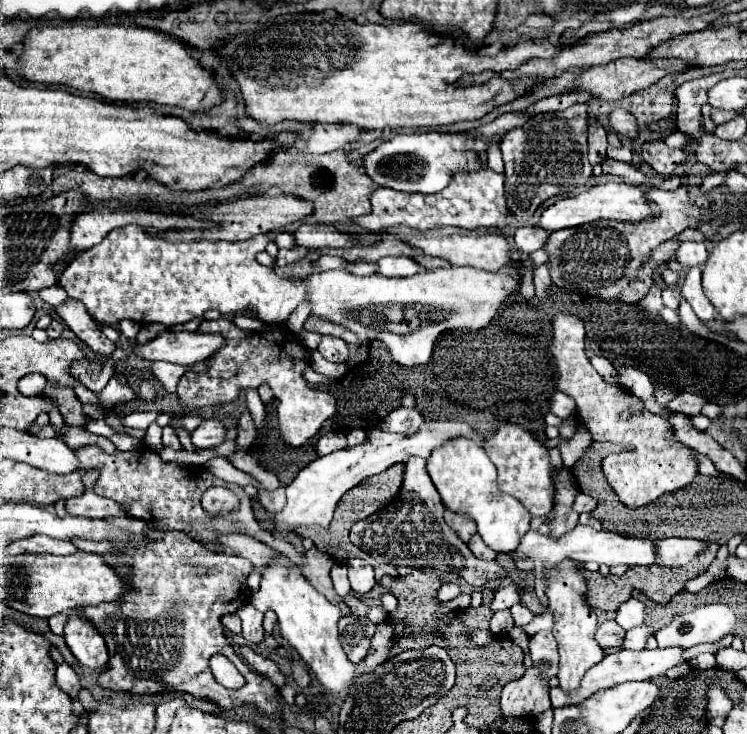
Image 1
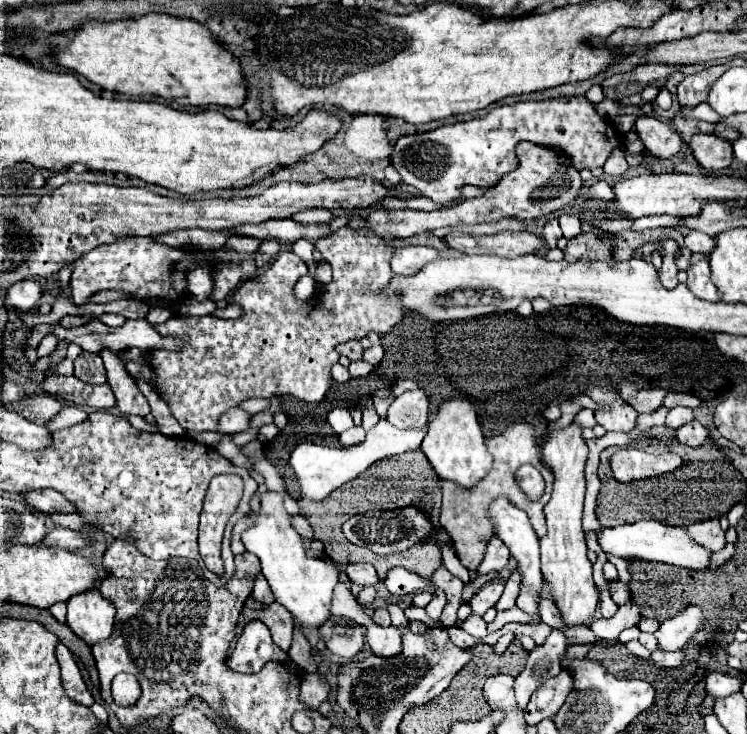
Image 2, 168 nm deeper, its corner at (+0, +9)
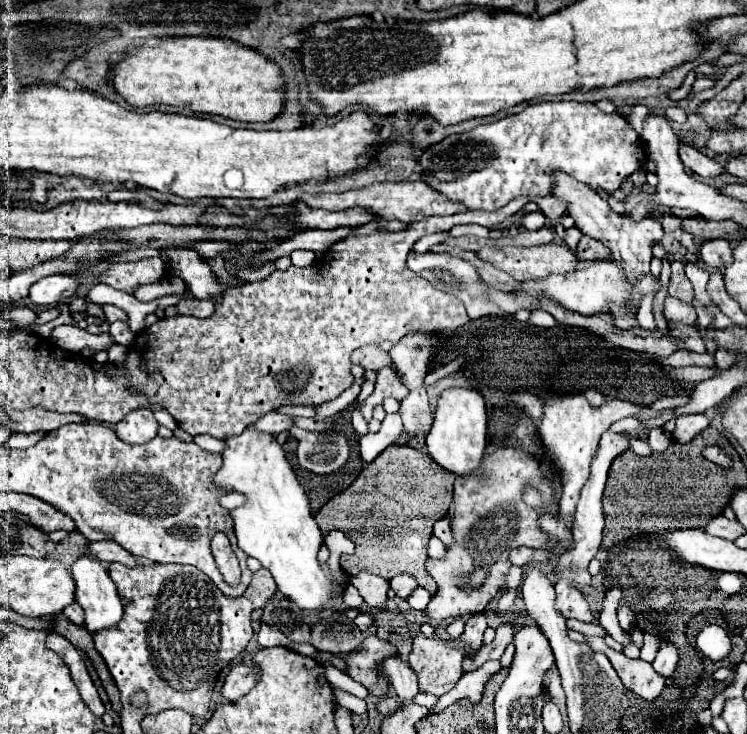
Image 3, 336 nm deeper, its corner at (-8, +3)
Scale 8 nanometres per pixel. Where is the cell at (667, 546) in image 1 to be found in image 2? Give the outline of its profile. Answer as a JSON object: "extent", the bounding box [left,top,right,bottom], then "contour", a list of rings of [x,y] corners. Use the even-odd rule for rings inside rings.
{"extent":[687,520,725,552],"contour":[[[707,520],[707,522],[699,522],[699,524],[691,524],[687,528],[687,534],[705,550],[709,552],[717,552],[725,546],[725,534],[719,528],[719,522],[715,520]]]}

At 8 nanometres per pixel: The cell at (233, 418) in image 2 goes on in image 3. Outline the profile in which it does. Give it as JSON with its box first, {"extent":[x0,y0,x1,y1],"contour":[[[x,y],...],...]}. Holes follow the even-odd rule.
{"extent":[251,412,295,434],"contour":[[[271,412],[271,414],[265,414],[263,418],[259,418],[259,422],[251,424],[251,426],[255,426],[257,430],[263,430],[263,432],[269,432],[269,434],[279,434],[283,430],[289,430],[293,424],[295,422],[291,416],[285,416],[281,412]]]}

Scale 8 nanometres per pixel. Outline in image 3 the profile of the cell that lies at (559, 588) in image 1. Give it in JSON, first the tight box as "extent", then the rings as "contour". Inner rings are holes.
{"extent":[539,394,641,524],"contour":[[[575,394],[575,396],[557,396],[557,398],[543,398],[543,418],[539,424],[539,434],[543,444],[547,446],[555,466],[559,468],[561,476],[563,476],[563,496],[561,496],[561,520],[571,524],[573,522],[573,514],[575,514],[575,506],[579,500],[579,490],[583,488],[583,482],[587,482],[589,478],[589,466],[591,466],[591,452],[595,452],[595,446],[601,438],[601,434],[605,430],[609,430],[609,426],[621,418],[627,416],[637,416],[641,412],[641,406],[629,404],[629,402],[621,402],[621,400],[611,400],[605,402],[603,406],[595,408],[587,402],[587,398],[583,394]]]}

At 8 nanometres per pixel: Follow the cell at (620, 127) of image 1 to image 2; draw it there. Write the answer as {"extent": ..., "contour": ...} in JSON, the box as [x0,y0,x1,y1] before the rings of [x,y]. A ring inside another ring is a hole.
{"extent":[635,116,681,158],"contour":[[[639,116],[635,120],[635,130],[639,138],[643,140],[645,148],[659,158],[671,158],[681,150],[681,138],[679,134],[667,126],[665,122],[651,118],[651,116]]]}

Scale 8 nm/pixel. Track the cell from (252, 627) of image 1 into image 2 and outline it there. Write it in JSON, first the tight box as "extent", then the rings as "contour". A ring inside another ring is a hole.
{"extent":[229,622,287,674],"contour":[[[247,622],[243,628],[243,634],[237,640],[237,646],[233,654],[229,656],[229,668],[243,672],[243,674],[255,674],[263,668],[265,662],[287,662],[287,654],[273,644],[269,628],[259,622]]]}

